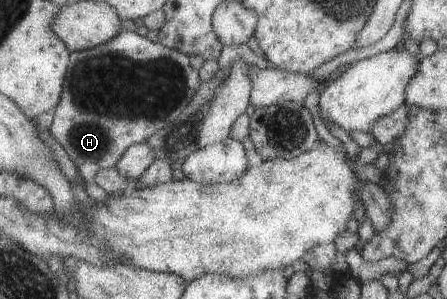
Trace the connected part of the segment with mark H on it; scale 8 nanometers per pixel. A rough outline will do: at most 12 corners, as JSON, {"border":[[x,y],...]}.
{"border":[[122,30],[71,52],[50,132],[95,175],[177,120],[188,54]]}

